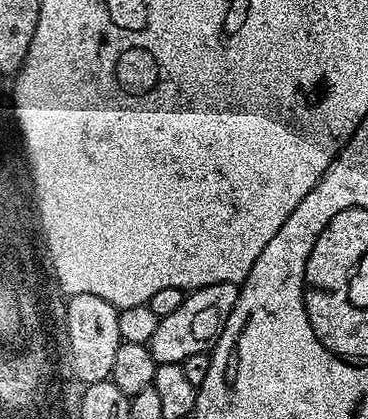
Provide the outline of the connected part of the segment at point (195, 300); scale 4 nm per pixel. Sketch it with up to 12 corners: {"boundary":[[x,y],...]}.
{"boundary":[[238,283],[186,293],[147,343],[158,364],[206,353]]}

